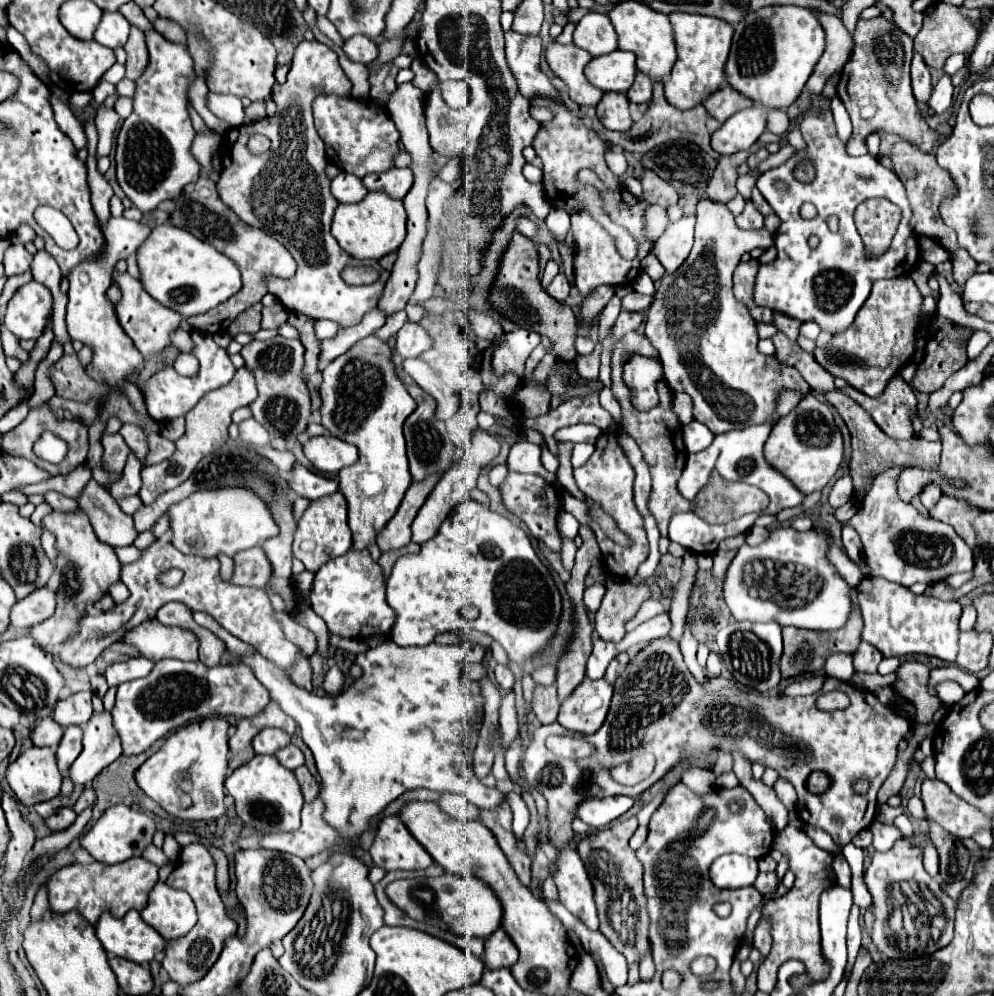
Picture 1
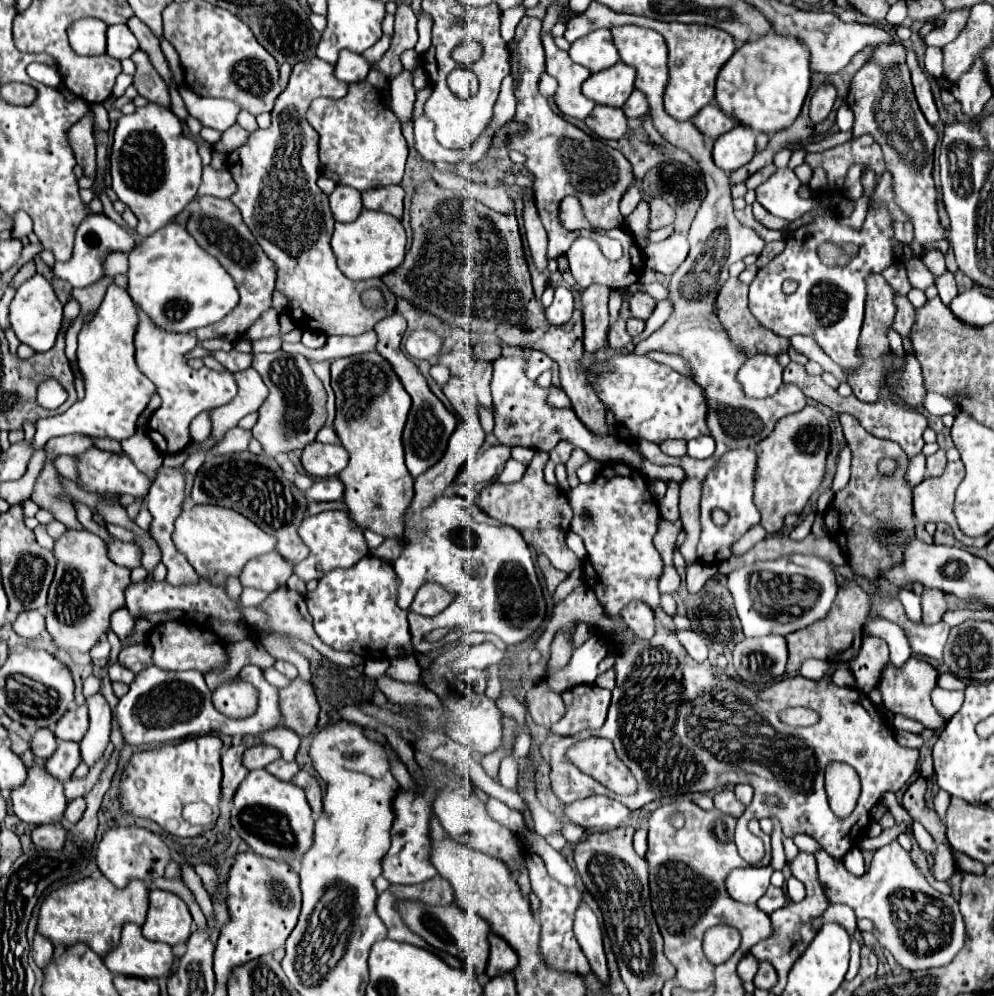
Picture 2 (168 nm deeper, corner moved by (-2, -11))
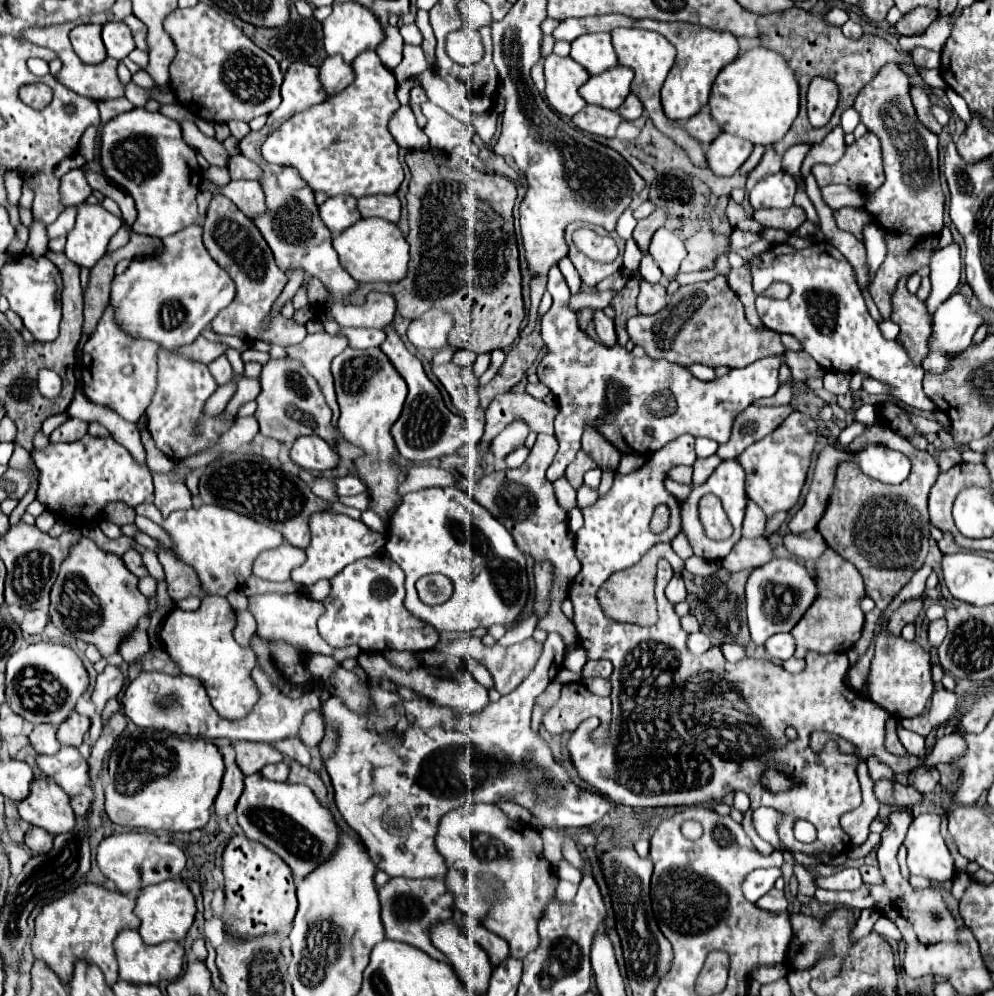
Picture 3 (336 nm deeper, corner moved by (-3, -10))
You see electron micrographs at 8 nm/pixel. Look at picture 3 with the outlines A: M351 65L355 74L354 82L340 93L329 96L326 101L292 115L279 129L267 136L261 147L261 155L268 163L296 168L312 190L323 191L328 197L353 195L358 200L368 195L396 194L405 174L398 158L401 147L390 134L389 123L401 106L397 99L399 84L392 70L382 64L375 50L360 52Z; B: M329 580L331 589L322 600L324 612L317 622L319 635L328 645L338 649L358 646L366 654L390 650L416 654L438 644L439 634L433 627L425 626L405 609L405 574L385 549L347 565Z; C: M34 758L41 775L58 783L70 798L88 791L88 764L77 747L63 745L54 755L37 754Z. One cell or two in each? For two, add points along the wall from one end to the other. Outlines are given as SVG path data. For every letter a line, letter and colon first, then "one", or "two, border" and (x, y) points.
A: one
B: one
C: one

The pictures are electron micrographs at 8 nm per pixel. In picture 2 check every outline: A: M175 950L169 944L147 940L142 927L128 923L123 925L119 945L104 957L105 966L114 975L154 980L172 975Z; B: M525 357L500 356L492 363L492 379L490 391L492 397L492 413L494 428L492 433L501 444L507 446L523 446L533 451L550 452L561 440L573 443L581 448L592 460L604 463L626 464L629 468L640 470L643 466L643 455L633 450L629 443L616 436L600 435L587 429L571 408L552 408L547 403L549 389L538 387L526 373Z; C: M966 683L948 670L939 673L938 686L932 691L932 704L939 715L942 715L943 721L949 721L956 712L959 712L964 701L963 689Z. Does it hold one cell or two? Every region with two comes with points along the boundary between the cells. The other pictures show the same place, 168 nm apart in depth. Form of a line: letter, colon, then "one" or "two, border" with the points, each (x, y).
A: one
B: one
C: two, border (938, 684), (944, 689), (962, 691)

